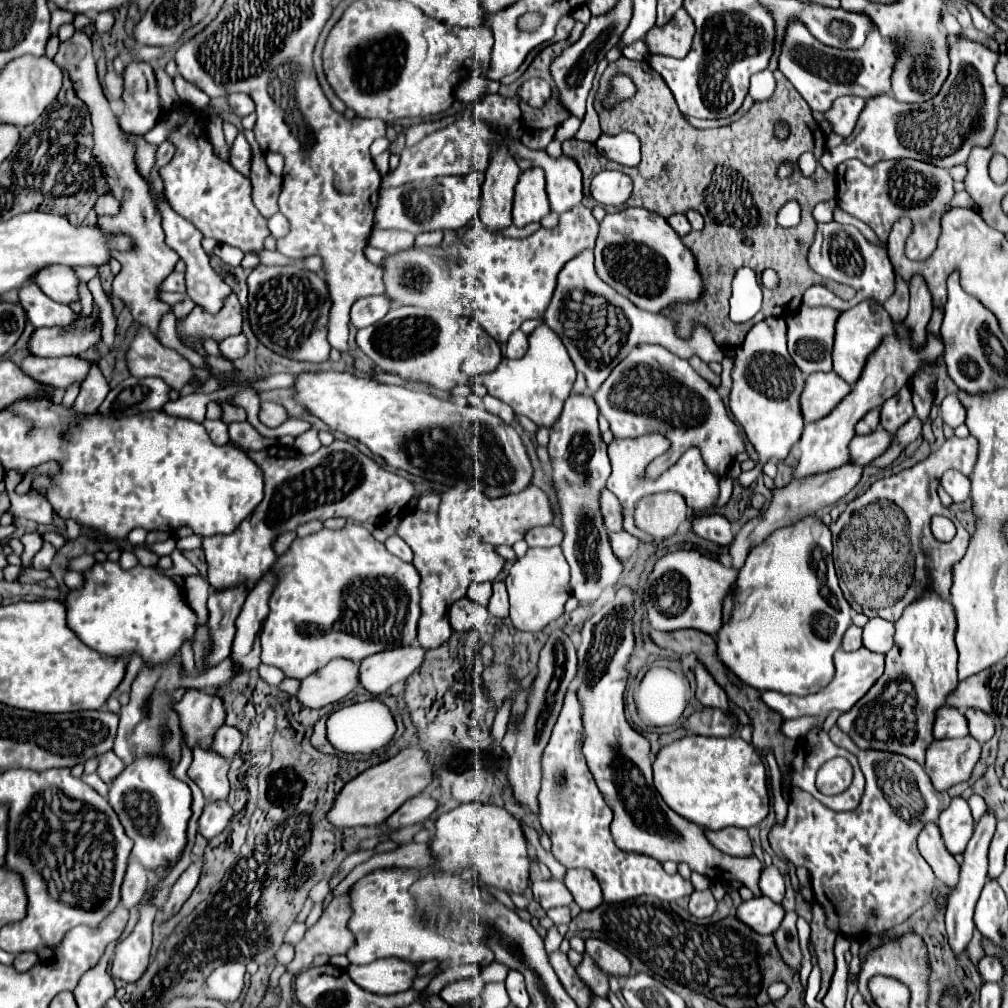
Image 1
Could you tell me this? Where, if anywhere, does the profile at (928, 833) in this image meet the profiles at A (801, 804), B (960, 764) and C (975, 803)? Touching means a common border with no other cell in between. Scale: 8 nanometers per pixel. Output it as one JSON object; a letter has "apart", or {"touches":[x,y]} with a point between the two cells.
{"A":{"touches":[922,855]},"B":"apart","C":"apart"}

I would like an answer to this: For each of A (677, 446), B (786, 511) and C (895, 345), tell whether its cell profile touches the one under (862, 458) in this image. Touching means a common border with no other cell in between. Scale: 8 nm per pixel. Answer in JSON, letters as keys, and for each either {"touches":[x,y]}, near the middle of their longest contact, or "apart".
{"A":"apart","B":{"touches":[856,464]},"C":{"touches":[849,448]}}

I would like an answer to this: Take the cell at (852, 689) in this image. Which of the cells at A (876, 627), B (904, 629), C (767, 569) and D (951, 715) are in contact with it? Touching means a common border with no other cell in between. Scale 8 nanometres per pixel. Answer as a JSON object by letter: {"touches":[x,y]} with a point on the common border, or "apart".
{"A":{"touches":[873,651]},"B":{"touches":[869,690]},"C":{"touches":[810,693]},"D":"apart"}

